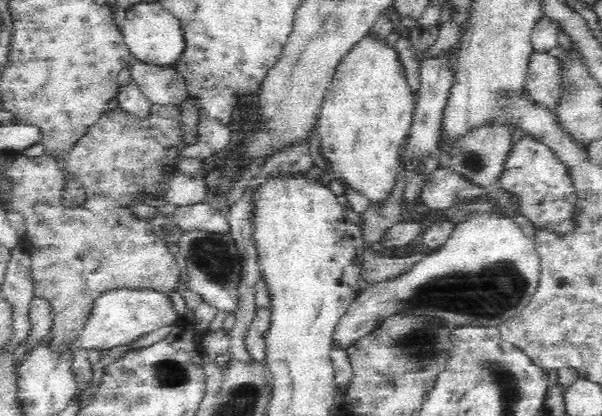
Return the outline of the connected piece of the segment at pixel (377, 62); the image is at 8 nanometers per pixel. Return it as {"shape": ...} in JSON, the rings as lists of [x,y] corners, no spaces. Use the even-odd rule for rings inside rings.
{"shape":[[[369,36],[364,37],[344,55],[324,93],[317,116],[321,155],[328,162],[328,170],[333,178],[344,180],[347,188],[365,196],[370,210],[378,210],[384,206],[384,202],[392,194],[397,176],[402,172],[401,148],[413,123],[415,100],[416,95],[410,88],[396,48],[392,49],[384,41]]]}

